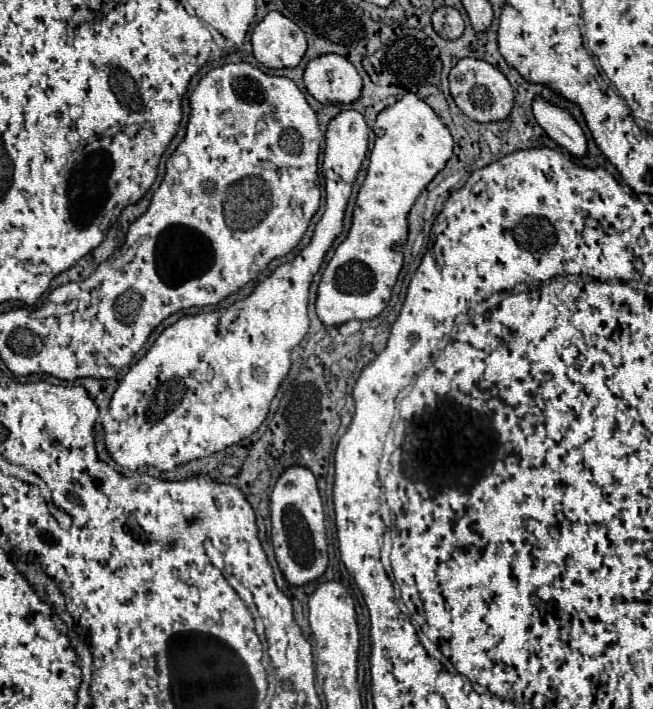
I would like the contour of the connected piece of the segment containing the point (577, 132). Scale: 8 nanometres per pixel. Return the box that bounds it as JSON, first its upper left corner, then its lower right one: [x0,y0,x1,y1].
[533,97,587,159]

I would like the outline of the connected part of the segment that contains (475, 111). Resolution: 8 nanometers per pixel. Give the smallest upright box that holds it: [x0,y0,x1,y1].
[449,59,515,123]

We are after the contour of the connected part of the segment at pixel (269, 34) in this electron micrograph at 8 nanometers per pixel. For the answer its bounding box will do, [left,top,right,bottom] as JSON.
[251,11,307,69]

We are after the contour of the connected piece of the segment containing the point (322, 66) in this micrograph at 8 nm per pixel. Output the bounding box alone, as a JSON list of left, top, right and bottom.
[305,55,361,105]

